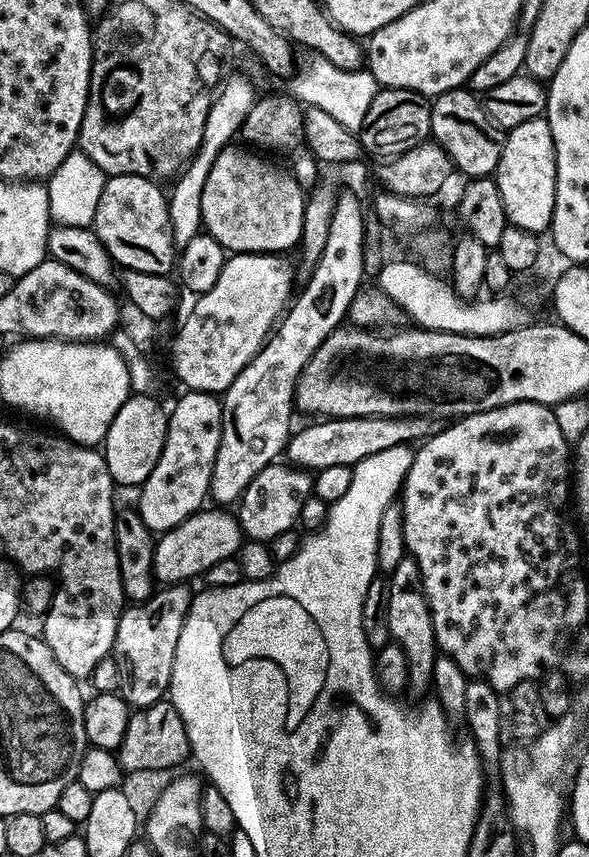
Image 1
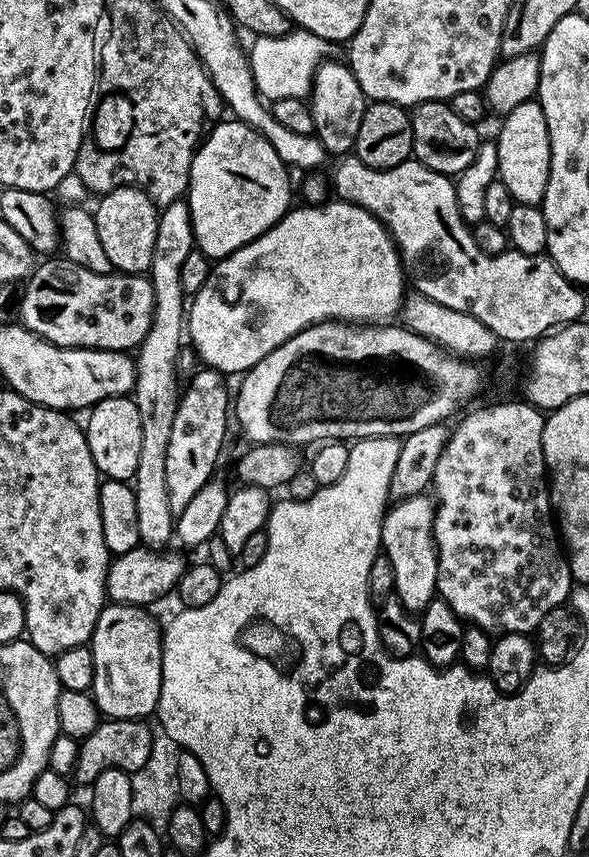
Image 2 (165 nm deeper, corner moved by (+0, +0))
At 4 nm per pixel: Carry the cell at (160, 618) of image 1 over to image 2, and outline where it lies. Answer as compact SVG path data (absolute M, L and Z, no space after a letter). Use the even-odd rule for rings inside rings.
M109 603L98 614L90 641L94 682L90 695L101 717L110 720L144 720L158 706L162 690L162 624L139 604Z

